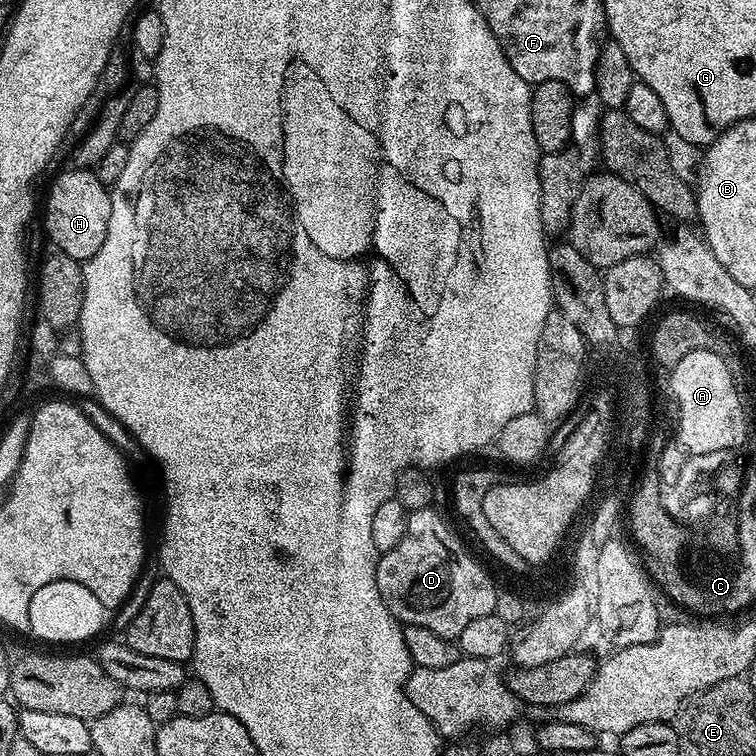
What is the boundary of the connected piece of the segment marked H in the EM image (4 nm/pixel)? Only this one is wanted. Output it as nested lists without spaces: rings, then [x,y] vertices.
[[[75,166],[69,169],[53,182],[48,192],[48,201],[44,204],[43,231],[51,243],[52,240],[56,243],[56,252],[64,252],[70,258],[86,262],[94,258],[94,254],[102,250],[102,242],[106,242],[112,193],[109,185],[97,178],[95,171]]]

